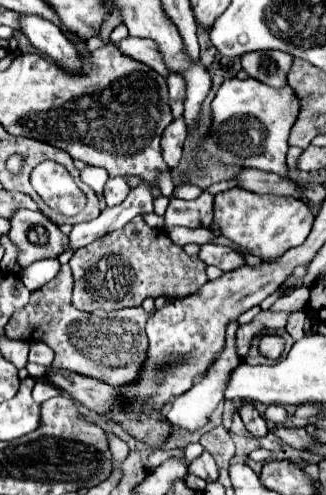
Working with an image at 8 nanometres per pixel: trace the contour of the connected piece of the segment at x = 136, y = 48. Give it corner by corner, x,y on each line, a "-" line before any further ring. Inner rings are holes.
127,36
125,40
121,40
119,44
119,50
147,66
151,66
155,72
159,72
161,76
169,76
167,72
167,66
163,64
163,56
159,56
159,48
155,48
155,42
153,40
143,40
143,38
133,38
133,36

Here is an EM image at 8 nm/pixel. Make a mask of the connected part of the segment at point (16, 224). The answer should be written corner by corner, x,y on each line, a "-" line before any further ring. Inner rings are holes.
15,210
9,224
11,230
7,236
19,250
19,268
27,268
43,258
57,258
69,244
59,226
37,210

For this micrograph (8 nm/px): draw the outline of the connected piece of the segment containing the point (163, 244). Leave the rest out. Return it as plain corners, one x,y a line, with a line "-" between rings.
135,216
123,228
79,248
69,266
73,270
73,306
85,312
121,310
141,306
145,298
165,296
173,302
181,296
195,294
209,278
205,264
197,256
187,256
181,246
173,244
165,230
149,228
143,216

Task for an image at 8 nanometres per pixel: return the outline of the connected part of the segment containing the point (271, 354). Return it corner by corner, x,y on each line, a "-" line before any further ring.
263,336
261,338
261,344
259,344
259,350
263,356
267,358
279,358
279,354
283,352
283,340
279,336

